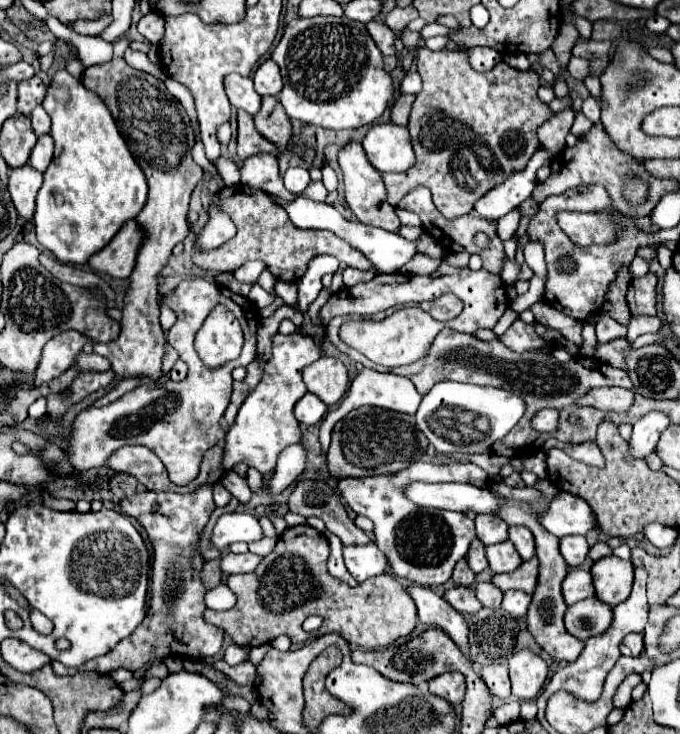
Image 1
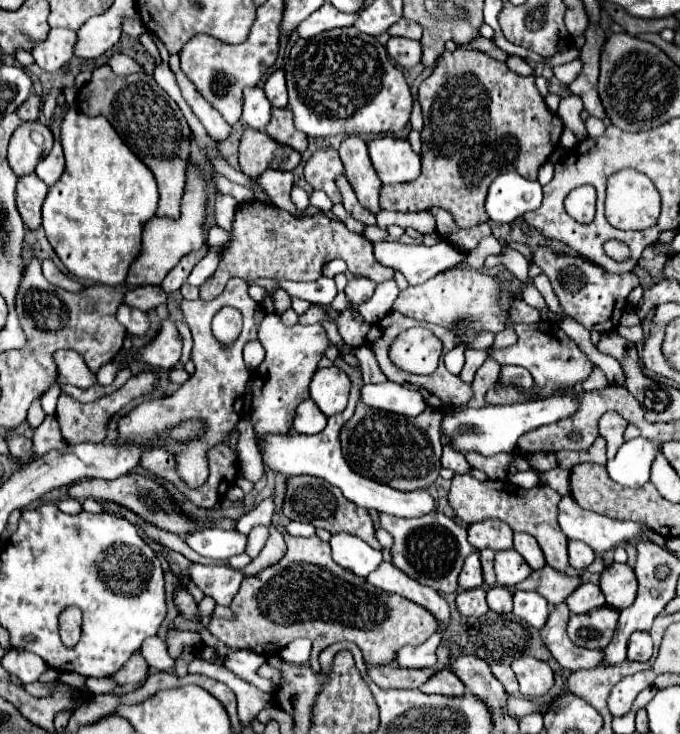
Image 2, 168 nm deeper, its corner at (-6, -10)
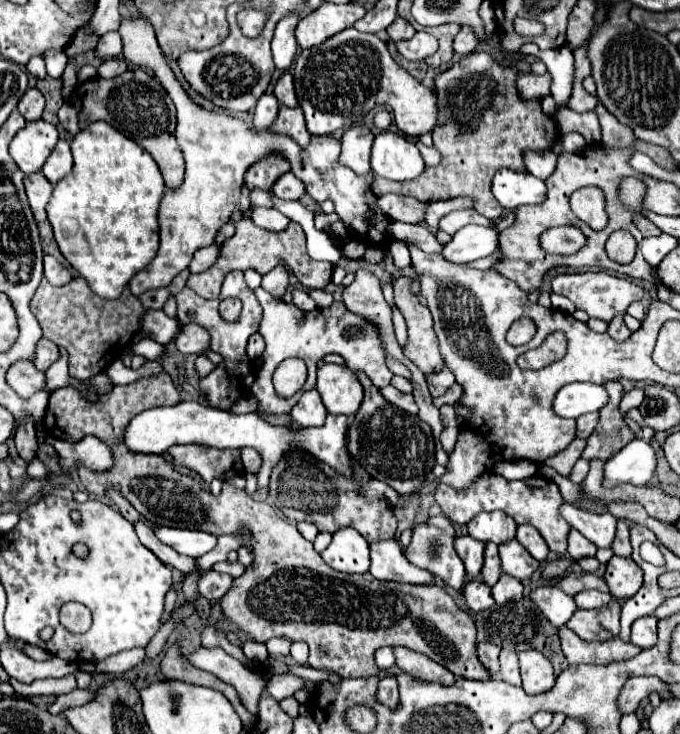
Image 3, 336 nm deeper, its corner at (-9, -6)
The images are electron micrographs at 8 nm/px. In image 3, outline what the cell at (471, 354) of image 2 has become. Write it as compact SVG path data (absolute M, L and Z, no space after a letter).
M452 385L442 397L438 397L438 399L434 399L434 405L440 409L442 405L456 405L456 401L460 399L460 385Z

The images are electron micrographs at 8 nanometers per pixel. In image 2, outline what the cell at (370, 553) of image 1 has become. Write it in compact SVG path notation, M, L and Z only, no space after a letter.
M349 533L333 535L329 545L333 549L335 563L339 563L341 567L349 567L359 577L367 577L383 561L381 551L369 547L365 541Z

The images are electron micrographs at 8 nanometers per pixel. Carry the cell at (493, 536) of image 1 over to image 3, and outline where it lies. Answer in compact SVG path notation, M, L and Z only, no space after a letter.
M494 511L494 513L480 513L468 523L468 533L470 537L478 541L492 541L496 545L506 543L516 537L516 523L510 519L504 511Z

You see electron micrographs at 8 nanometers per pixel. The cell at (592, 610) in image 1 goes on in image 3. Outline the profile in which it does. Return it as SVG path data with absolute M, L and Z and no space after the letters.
M612 599L606 607L600 609L578 609L566 623L584 641L606 641L620 633L620 605Z

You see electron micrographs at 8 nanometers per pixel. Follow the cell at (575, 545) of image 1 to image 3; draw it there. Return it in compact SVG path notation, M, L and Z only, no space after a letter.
M570 529L568 533L568 555L572 559L582 559L582 557L594 557L596 545L590 543L580 531Z

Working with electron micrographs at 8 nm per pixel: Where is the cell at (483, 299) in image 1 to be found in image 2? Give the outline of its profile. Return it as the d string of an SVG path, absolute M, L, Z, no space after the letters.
M449 269L425 281L423 285L403 289L393 303L393 311L399 311L411 319L437 323L445 329L451 329L455 323L465 321L471 325L473 333L479 333L479 331L499 333L505 329L505 323L509 317L507 309L501 307L499 293L501 293L501 287L497 279L491 275L485 275L473 269Z

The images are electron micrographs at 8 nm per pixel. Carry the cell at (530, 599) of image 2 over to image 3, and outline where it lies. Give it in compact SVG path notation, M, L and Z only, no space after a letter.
M552 585L538 587L536 591L530 593L530 599L538 605L538 609L546 615L546 619L554 627L562 627L578 609L570 595L566 595L562 589L552 587Z

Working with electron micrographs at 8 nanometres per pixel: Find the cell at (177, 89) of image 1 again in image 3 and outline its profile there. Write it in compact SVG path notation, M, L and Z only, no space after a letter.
M252 191L252 193L250 193L250 200L251 203L254 203L254 205L258 207L273 208L273 203L269 192Z

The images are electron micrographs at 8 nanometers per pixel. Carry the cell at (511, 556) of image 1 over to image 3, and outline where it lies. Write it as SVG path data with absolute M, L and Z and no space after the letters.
M516 539L500 545L500 559L502 559L502 571L520 581L528 579L540 567L540 563L534 557L530 557Z

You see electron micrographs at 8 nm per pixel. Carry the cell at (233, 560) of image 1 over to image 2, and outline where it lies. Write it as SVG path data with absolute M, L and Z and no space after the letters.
M191 565L189 573L195 585L219 605L229 605L241 581L247 577L243 571L229 565Z

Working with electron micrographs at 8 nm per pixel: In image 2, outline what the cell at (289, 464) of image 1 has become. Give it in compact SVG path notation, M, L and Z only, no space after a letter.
M267 497L255 509L251 509L249 513L245 513L237 521L237 529L247 535L253 525L269 525L271 517L273 517L273 511L275 511L275 501L273 501L273 497Z

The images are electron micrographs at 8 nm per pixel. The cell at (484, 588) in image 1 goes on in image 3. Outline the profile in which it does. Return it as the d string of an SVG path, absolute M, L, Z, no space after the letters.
M502 575L498 583L492 587L492 597L498 605L504 605L508 601L520 601L522 599L522 583L510 575Z

